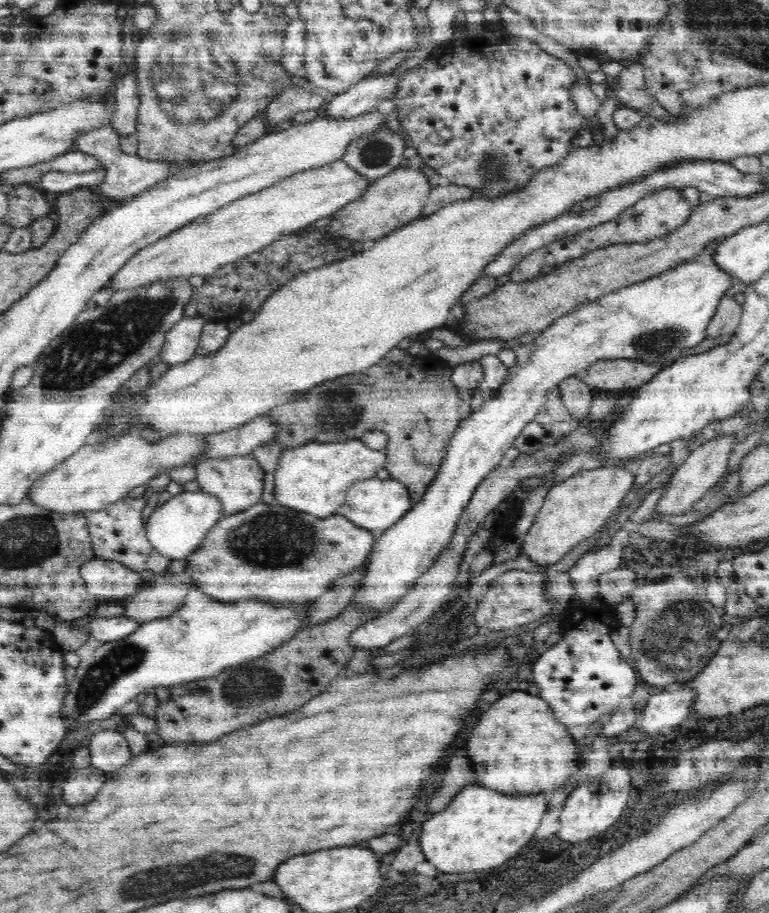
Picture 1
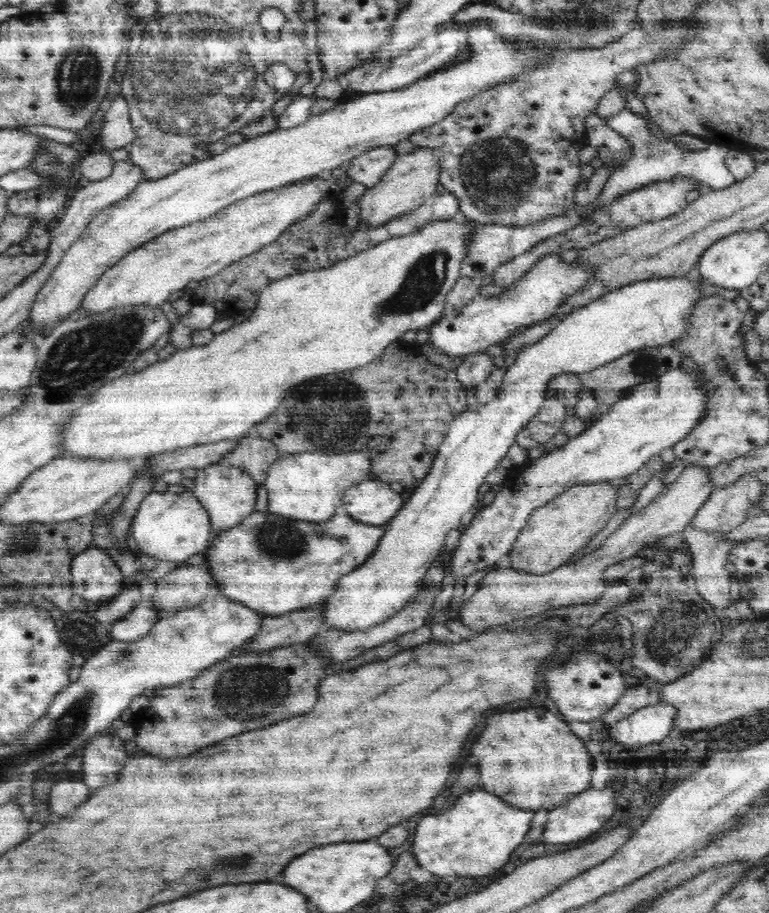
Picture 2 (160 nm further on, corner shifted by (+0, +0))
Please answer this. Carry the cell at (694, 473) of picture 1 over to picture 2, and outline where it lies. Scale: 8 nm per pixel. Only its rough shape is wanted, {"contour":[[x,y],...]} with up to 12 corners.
{"contour":[[683,473],[593,551],[548,574],[494,569],[459,608],[470,630],[590,604],[607,566],[684,531],[711,492]]}

